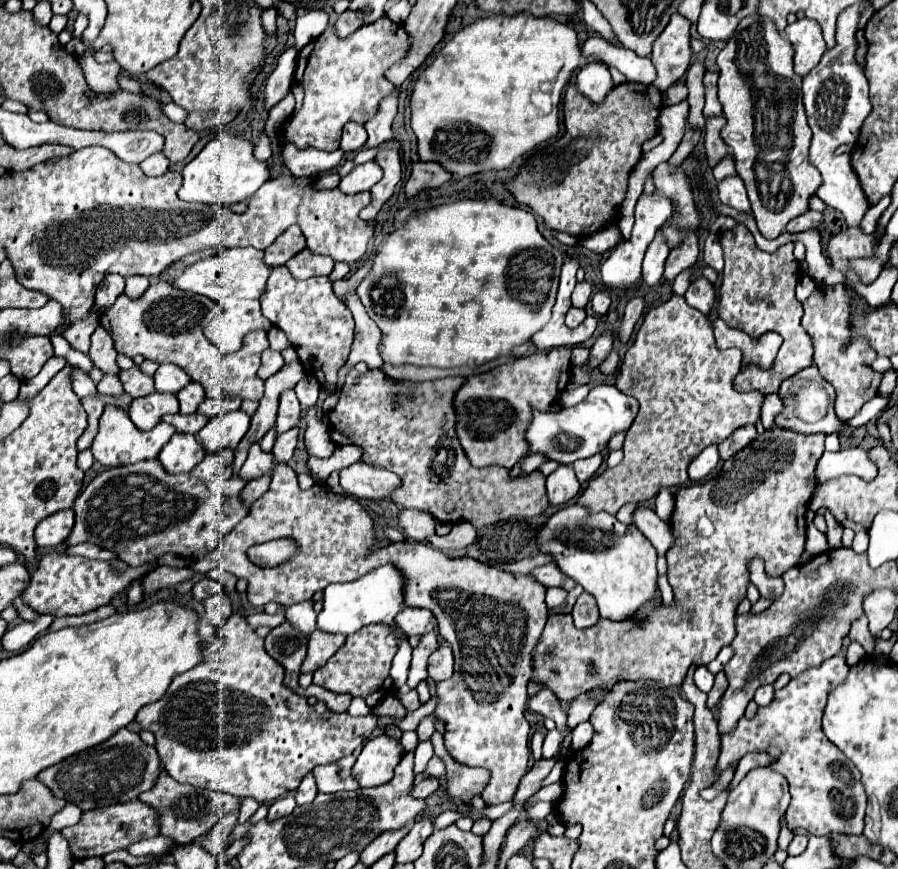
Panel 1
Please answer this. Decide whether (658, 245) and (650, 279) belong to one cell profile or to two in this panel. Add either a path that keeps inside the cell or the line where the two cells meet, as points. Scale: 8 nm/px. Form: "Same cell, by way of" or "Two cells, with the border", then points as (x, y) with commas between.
Same cell, by way of (649, 261)

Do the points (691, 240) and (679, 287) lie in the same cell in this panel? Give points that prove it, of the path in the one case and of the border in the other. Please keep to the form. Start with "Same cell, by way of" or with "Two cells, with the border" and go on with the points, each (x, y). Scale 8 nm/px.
Two cells, with the border (670, 287), (673, 286), (675, 278), (684, 269), (694, 266)

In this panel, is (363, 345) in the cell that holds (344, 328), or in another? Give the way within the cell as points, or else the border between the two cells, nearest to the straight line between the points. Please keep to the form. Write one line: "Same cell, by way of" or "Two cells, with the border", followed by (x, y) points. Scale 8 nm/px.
Two cells, with the border (329, 393), (334, 392), (335, 384), (337, 384), (338, 380), (338, 371), (346, 364), (355, 337), (355, 321), (352, 312), (348, 309), (345, 302)

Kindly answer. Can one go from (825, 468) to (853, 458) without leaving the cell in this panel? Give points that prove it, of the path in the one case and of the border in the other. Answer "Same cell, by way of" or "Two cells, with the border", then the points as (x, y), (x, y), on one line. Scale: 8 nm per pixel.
Same cell, by way of (839, 464)

